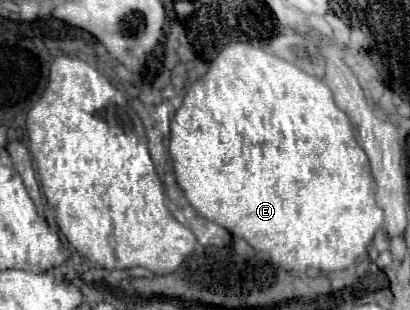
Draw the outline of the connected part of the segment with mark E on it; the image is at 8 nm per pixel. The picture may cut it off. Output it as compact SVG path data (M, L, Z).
M229 43L225 45L219 55L213 59L209 71L205 77L195 81L179 111L175 113L170 125L170 145L169 153L173 161L173 171L179 187L183 189L185 197L189 199L191 207L205 219L225 225L225 229L235 235L245 239L253 249L263 251L271 257L273 265L283 265L287 271L307 271L307 269L317 269L317 271L341 271L347 269L349 265L357 263L363 255L367 255L367 245L373 241L375 231L383 225L383 211L375 203L375 183L371 183L371 167L365 151L357 145L355 135L353 135L353 125L349 117L333 103L333 93L331 89L317 77L307 75L293 63L275 57L259 47L253 47L251 43Z

